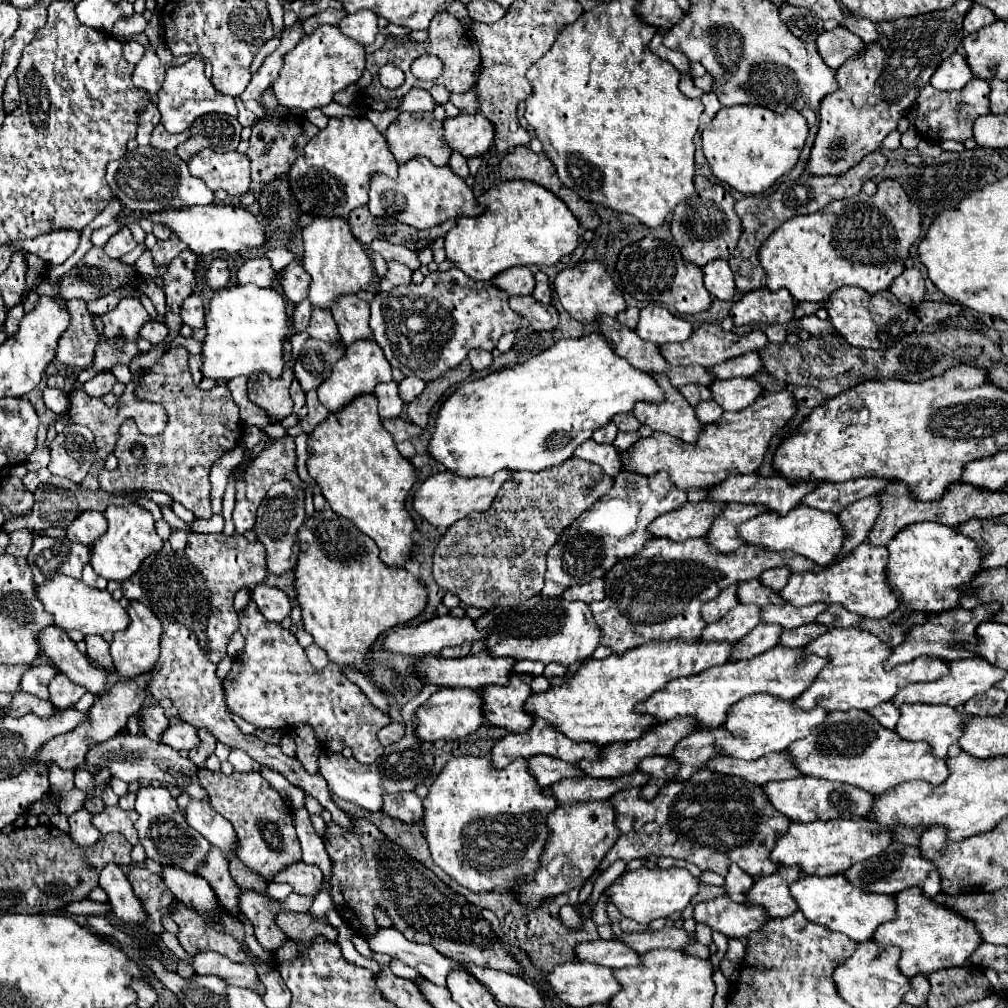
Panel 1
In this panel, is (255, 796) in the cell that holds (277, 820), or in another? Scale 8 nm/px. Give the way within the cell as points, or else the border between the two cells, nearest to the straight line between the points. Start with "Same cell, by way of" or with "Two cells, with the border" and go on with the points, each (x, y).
Same cell, by way of (261, 809)

